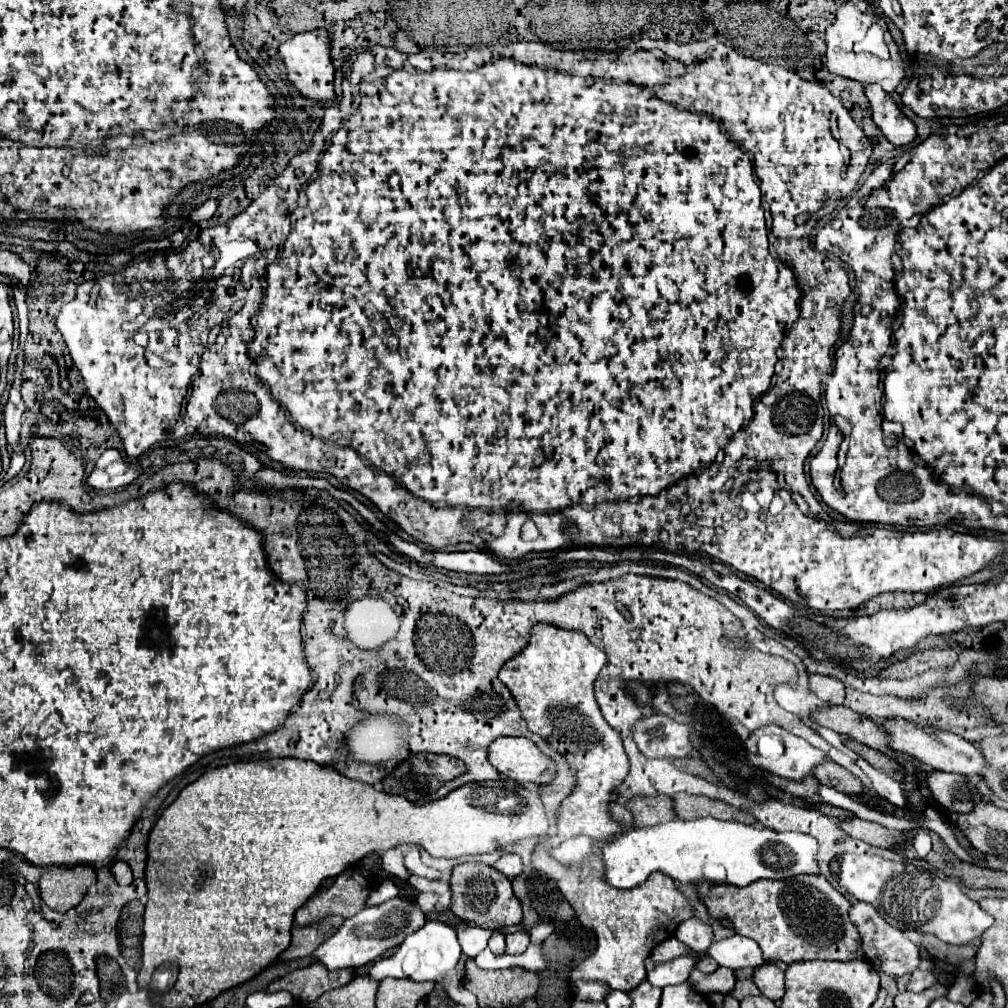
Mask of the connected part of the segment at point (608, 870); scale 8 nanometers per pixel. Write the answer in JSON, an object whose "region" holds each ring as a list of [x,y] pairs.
{"region":[[[711,817],[683,821],[673,819],[663,825],[629,829],[611,843],[603,843],[605,879],[617,889],[641,885],[653,871],[661,871],[681,883],[713,881],[745,887],[759,879],[789,879],[795,875],[821,875],[817,865],[819,843],[799,831],[771,831],[735,821]]]}

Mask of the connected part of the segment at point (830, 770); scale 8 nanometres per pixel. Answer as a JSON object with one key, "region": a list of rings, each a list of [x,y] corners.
{"region":[[[831,759],[821,761],[819,767],[813,769],[813,775],[817,777],[819,783],[829,785],[829,787],[835,787],[841,793],[853,795],[853,793],[861,793],[863,791],[861,781],[853,773],[849,773],[847,769],[843,769],[841,765],[833,763]]]}

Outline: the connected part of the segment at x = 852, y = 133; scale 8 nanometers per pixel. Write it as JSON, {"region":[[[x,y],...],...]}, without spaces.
{"region":[[[849,125],[839,131],[841,131],[841,143],[851,151],[851,163],[847,169],[847,177],[859,179],[861,173],[865,171],[867,159],[873,153],[873,145],[867,139],[867,135],[863,133],[863,129],[859,129],[857,125]]]}

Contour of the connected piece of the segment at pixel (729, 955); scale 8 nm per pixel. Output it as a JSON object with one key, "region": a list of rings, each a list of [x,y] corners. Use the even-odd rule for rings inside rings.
{"region":[[[733,935],[729,939],[717,941],[707,951],[721,967],[743,969],[743,967],[759,967],[763,965],[763,953],[753,939]]]}

